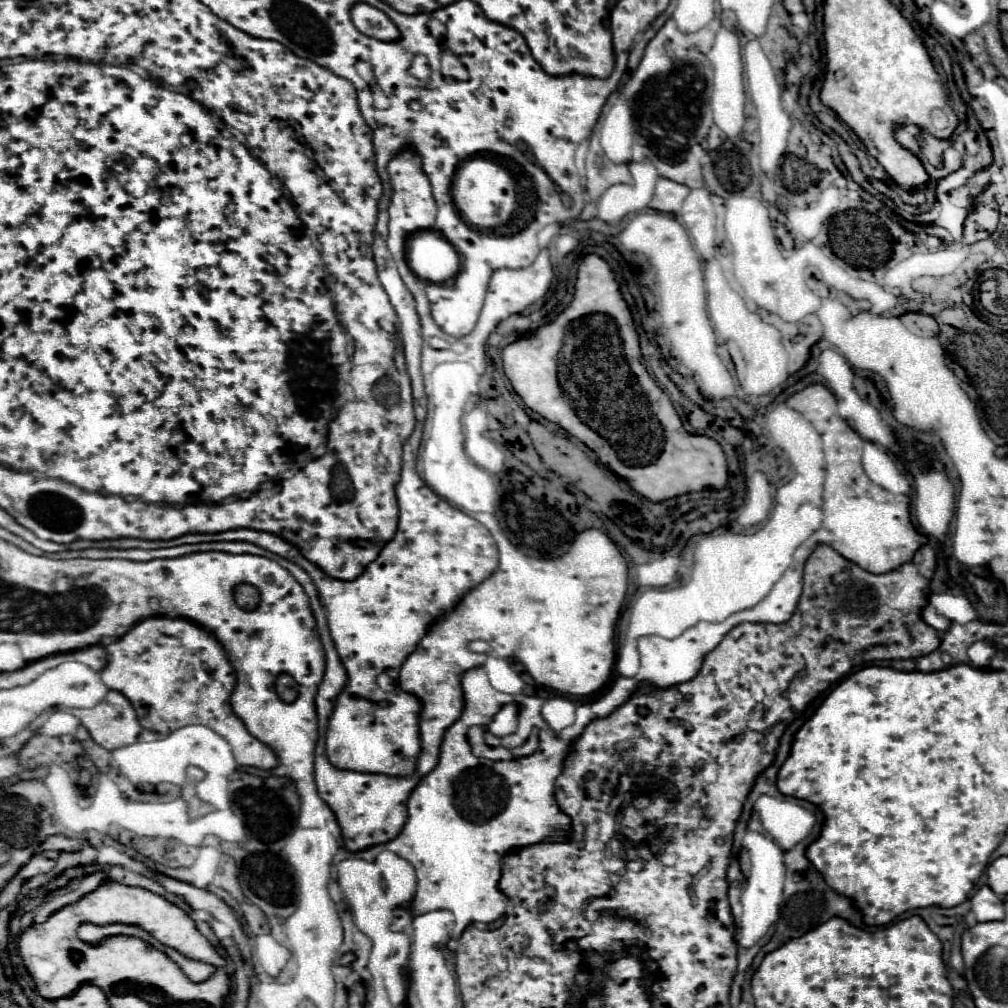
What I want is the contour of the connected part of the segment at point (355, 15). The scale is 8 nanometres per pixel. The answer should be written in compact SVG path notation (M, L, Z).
M355 4L351 8L351 20L353 20L355 28L369 38L375 38L381 42L399 40L399 30L393 24L393 20L385 12L377 10L369 4Z

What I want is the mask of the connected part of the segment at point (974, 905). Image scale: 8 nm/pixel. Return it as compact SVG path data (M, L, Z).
M981 886L977 894L971 898L971 910L977 918L977 922L991 922L991 920L1003 920L1003 900L991 892L991 888Z

